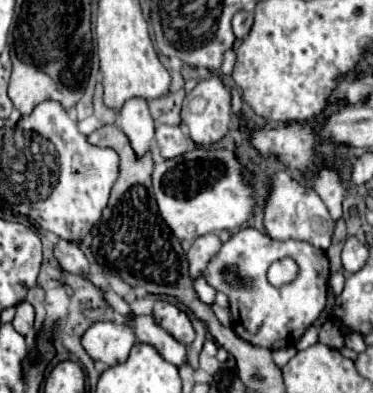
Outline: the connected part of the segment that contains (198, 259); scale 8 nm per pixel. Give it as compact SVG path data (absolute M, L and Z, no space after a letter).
M207 233L207 235L193 241L193 245L191 245L189 253L187 253L191 281L195 281L195 279L199 279L203 275L207 263L211 261L213 255L217 255L219 247L221 247L221 241L219 241L219 237L215 233Z

